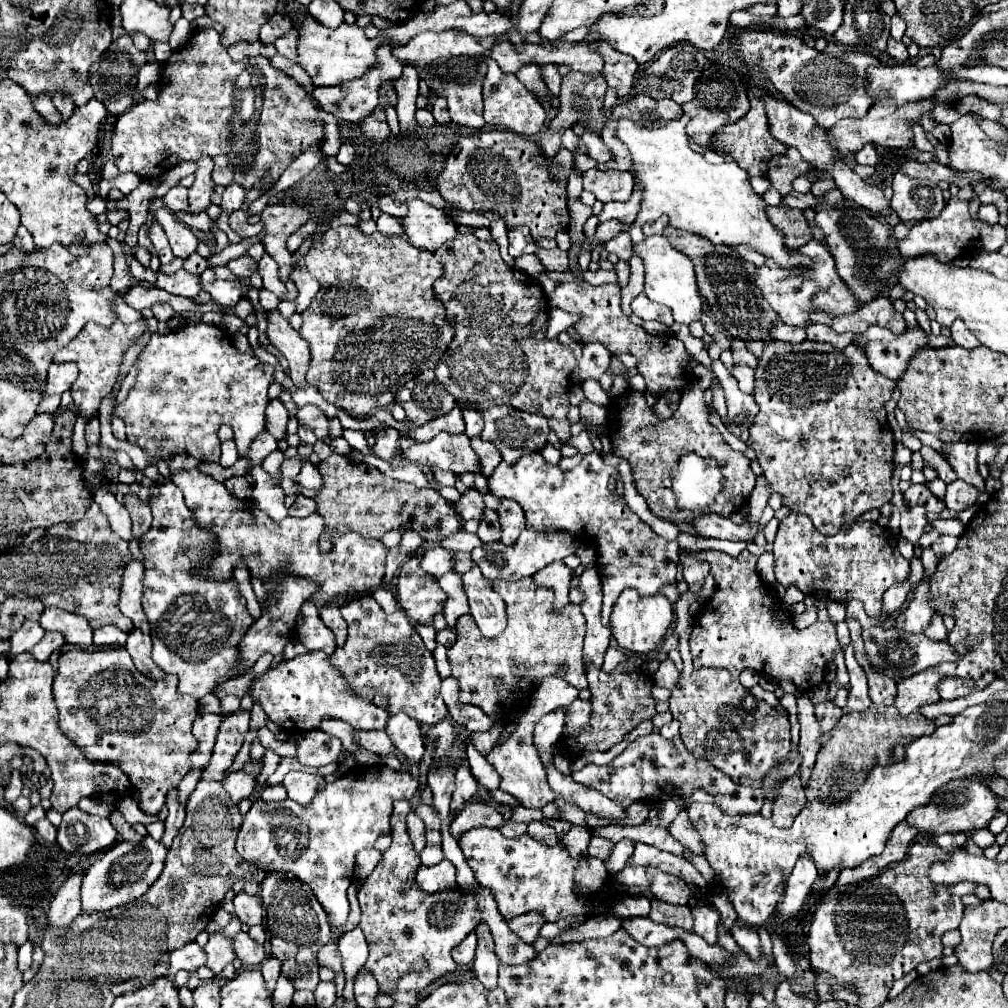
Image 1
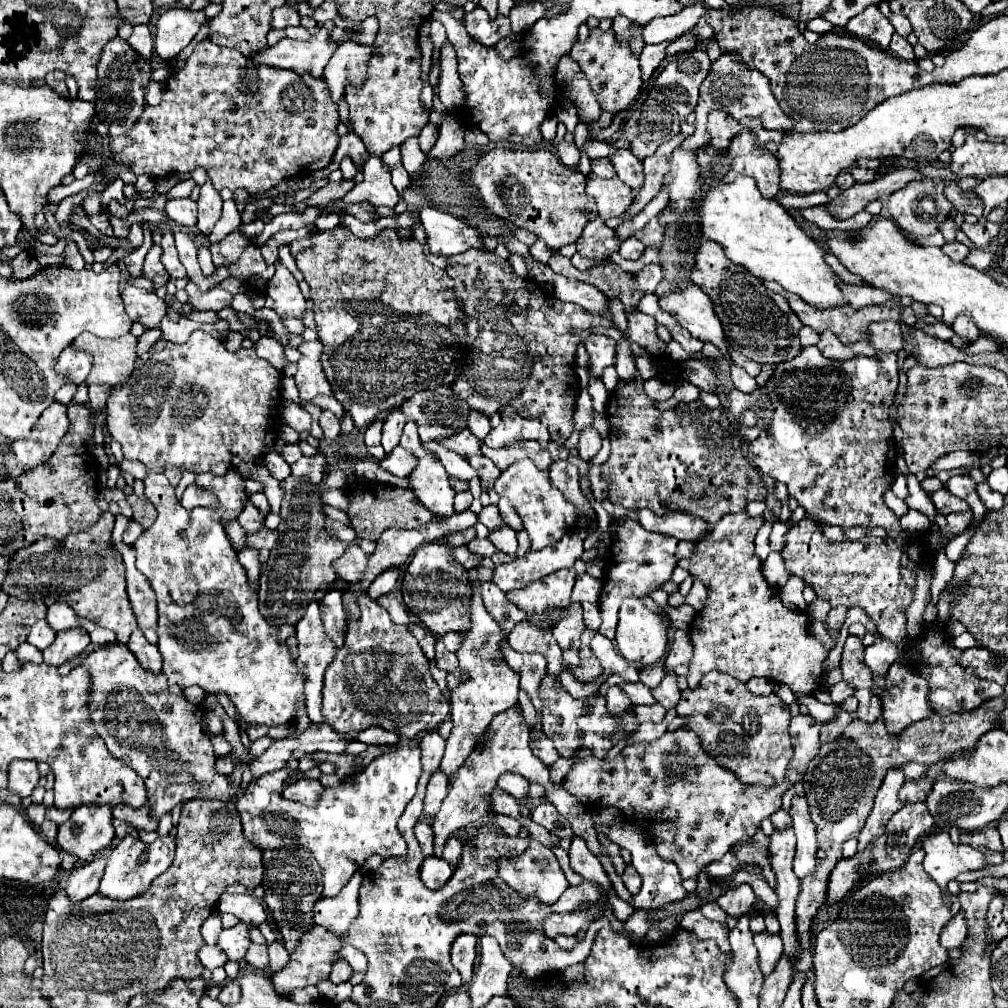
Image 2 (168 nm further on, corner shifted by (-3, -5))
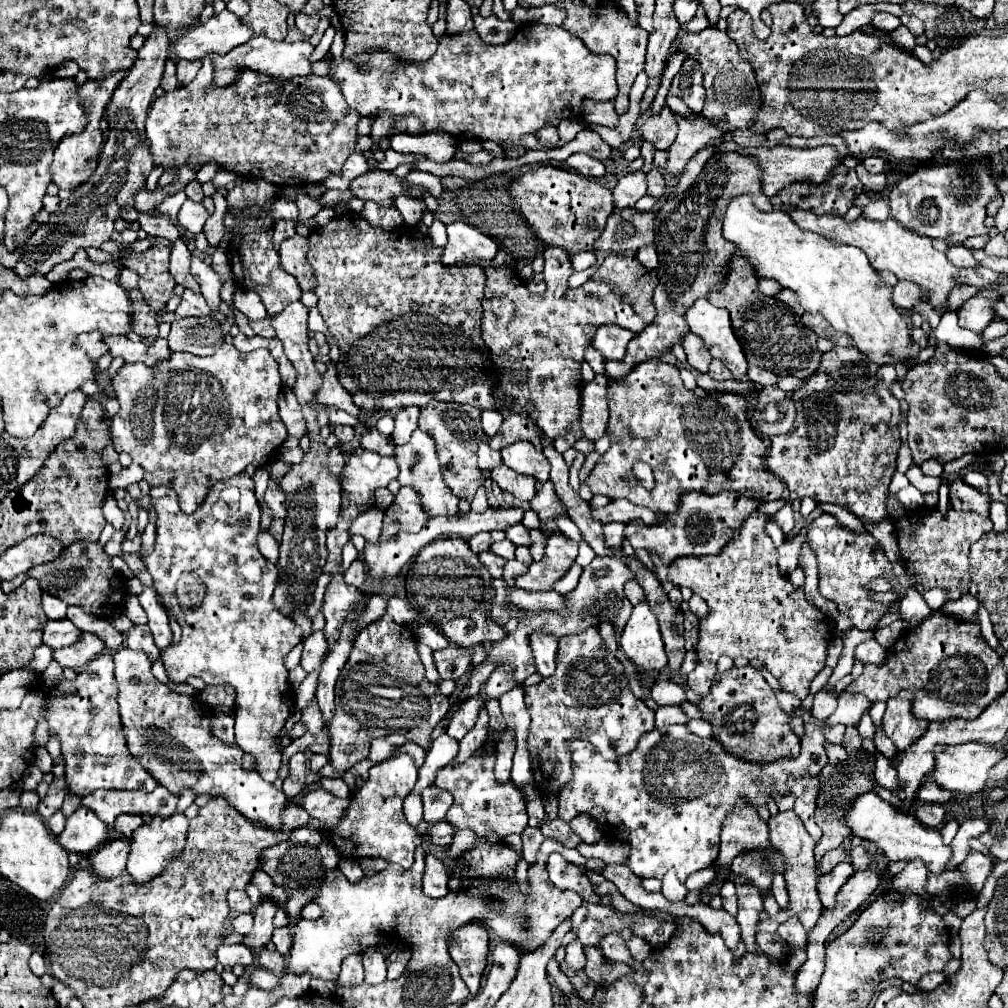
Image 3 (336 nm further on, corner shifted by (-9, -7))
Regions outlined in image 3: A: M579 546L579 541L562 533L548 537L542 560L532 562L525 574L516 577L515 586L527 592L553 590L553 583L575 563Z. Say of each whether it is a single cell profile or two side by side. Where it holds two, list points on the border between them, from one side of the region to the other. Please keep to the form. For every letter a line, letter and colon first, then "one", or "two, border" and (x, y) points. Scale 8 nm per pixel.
A: one

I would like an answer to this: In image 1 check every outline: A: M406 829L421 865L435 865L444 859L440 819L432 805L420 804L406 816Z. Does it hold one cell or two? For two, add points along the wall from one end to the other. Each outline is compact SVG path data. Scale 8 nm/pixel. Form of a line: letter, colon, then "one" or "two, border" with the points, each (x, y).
A: two, border (414, 811), (424, 827), (425, 843), (424, 847), (418, 852)

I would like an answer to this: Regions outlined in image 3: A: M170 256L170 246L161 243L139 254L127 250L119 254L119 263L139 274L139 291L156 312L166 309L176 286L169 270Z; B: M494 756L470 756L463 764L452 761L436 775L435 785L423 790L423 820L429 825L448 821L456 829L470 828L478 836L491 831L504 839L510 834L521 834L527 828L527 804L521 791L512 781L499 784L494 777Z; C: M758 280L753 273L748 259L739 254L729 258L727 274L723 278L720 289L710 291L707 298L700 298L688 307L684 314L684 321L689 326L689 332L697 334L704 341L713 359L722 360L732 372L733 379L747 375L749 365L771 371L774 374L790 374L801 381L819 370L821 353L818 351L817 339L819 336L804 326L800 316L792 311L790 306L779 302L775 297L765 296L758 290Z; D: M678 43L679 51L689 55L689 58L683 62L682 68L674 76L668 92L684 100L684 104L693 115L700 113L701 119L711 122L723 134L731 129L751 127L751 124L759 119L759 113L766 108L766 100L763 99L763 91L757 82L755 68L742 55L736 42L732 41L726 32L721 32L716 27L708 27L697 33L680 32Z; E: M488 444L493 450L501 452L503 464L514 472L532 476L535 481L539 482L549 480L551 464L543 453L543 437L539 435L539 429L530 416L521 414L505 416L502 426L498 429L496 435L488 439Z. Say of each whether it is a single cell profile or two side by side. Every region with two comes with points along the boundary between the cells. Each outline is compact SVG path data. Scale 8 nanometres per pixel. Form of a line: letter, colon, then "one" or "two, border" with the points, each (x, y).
A: one
B: two, border (434, 785), (445, 789), (453, 798), (451, 806), (445, 814), (445, 820)
C: two, border (706, 299), (714, 305), (723, 307), (728, 312), (733, 334), (741, 347), (748, 365)
D: two, border (689, 57), (693, 56), (702, 70), (704, 101), (700, 112)
E: two, border (499, 450), (515, 441), (526, 440), (542, 451)

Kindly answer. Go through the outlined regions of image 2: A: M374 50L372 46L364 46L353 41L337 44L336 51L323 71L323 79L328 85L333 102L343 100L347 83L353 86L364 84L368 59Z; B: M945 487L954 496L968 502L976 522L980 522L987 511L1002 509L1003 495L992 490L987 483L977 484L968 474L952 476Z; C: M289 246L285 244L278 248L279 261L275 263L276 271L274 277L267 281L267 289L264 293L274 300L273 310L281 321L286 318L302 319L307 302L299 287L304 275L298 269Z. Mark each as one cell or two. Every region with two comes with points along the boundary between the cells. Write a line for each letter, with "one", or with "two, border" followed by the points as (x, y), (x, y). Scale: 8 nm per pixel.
A: one
B: two, border (977, 484), (975, 489), (978, 498), (987, 510)
C: two, border (279, 261), (288, 271), (298, 282)

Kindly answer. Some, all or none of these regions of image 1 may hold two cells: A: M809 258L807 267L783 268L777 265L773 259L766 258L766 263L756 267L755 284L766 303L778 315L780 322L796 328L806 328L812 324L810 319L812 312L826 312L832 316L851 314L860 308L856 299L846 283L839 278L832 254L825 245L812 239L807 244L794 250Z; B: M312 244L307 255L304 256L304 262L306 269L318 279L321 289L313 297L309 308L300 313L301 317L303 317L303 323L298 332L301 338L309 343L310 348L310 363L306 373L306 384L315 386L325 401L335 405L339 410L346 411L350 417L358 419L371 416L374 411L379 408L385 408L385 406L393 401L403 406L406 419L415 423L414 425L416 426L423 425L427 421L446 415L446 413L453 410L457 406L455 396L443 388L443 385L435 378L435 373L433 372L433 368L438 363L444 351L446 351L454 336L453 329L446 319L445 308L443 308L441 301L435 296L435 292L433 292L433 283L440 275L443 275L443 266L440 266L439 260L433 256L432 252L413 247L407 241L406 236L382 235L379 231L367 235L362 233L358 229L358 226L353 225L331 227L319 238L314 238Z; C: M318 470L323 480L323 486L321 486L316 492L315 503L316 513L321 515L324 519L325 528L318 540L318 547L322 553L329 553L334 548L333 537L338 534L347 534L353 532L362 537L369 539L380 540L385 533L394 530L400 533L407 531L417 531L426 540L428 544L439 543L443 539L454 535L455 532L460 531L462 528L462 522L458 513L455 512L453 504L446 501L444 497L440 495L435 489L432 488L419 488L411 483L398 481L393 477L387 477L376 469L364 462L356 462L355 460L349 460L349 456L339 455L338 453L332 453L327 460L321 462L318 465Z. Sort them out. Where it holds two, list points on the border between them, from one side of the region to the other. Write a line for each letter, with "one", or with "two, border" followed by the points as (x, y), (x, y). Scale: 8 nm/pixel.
A: one
B: two, border (432, 370), (426, 368), (405, 382), (395, 392), (394, 400)
C: one

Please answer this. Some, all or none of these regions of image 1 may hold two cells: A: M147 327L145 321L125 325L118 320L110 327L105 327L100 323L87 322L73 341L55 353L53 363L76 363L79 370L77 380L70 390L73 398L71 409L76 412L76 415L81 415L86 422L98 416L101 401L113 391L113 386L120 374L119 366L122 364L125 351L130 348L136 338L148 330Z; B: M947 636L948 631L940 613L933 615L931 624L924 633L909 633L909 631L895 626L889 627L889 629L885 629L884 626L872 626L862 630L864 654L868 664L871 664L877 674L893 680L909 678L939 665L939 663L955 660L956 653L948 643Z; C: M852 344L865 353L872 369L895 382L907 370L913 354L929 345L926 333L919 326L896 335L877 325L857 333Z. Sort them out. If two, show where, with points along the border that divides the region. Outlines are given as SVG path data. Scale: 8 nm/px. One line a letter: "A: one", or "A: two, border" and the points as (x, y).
A: one
B: two, border (923, 634), (932, 640), (946, 640)
C: one

